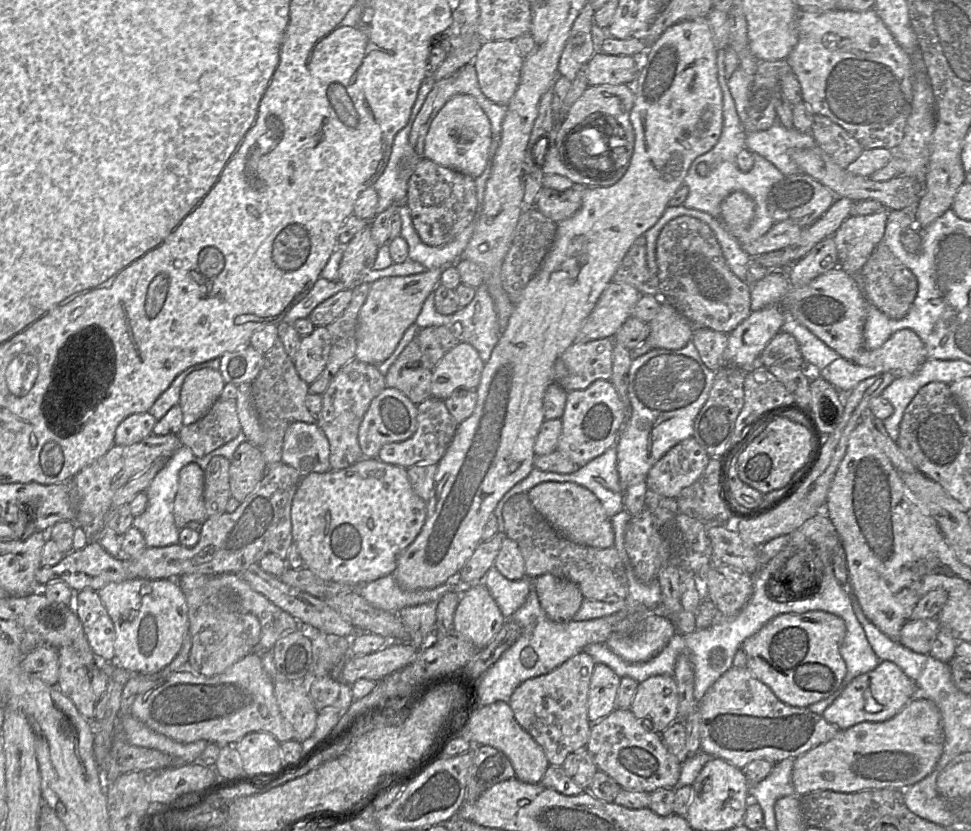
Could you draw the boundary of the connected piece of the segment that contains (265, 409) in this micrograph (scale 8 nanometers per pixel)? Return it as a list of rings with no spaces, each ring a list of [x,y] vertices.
[[[277,338],[272,348],[264,354],[263,367],[251,383],[252,398],[261,427],[266,434],[263,446],[258,447],[268,465],[282,461],[282,449],[287,428],[294,422],[316,423],[306,407],[309,385],[298,375],[293,361],[286,353],[282,341]]]

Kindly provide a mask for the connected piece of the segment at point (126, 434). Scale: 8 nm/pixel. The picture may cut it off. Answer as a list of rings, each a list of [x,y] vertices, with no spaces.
[[[149,412],[135,413],[126,417],[115,431],[114,444],[127,446],[145,439],[153,434],[157,419]]]

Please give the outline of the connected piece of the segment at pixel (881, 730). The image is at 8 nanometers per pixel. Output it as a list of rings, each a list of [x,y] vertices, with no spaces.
[[[914,697],[891,719],[862,722],[839,730],[831,740],[794,758],[792,781],[795,794],[801,797],[816,791],[904,790],[933,771],[943,747],[944,731],[939,709],[928,699]]]

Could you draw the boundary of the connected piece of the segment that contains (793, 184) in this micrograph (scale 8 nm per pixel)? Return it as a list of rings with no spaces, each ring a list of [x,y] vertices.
[[[805,173],[785,176],[776,183],[767,198],[770,216],[775,222],[793,222],[807,227],[835,202],[833,192]]]

